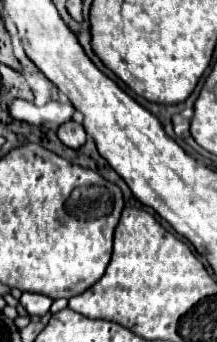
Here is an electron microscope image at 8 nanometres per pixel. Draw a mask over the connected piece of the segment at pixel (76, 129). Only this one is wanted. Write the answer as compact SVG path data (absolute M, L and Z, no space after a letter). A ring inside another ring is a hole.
M70 120L70 122L66 122L58 128L58 138L64 146L68 146L72 150L78 150L86 142L86 132L84 132L82 124L78 124L76 120Z

